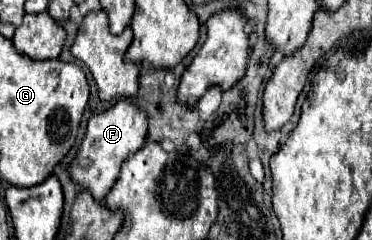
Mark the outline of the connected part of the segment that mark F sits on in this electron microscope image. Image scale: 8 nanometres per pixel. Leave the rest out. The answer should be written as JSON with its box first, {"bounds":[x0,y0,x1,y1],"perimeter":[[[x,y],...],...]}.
{"bounds":[70,99,148,201],"perimeter":[[[122,99],[108,111],[92,115],[88,119],[88,129],[82,147],[78,149],[78,155],[70,165],[72,181],[78,183],[82,189],[88,189],[96,201],[102,201],[116,183],[120,167],[126,161],[126,157],[144,147],[146,135],[148,135],[148,113],[130,99]]]}

